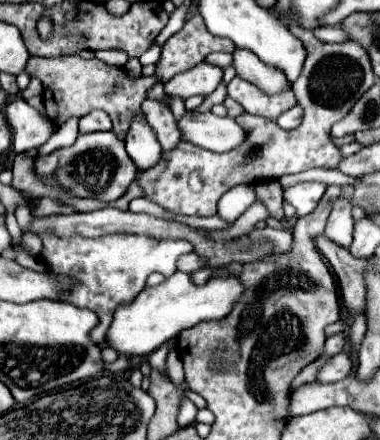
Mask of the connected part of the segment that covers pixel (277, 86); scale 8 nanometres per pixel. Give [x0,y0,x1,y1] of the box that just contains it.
[233,48,289,94]

